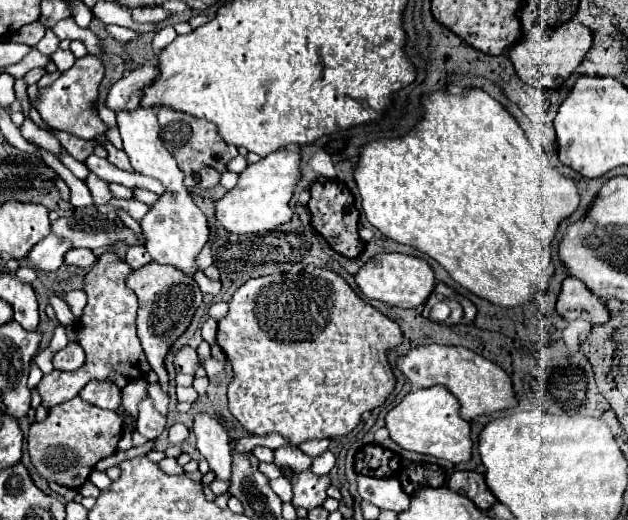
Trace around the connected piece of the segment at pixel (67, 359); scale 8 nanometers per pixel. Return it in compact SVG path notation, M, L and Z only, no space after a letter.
M69 342L61 352L55 354L53 358L53 364L57 370L79 370L81 364L85 364L85 350L79 348L79 344L75 342Z

